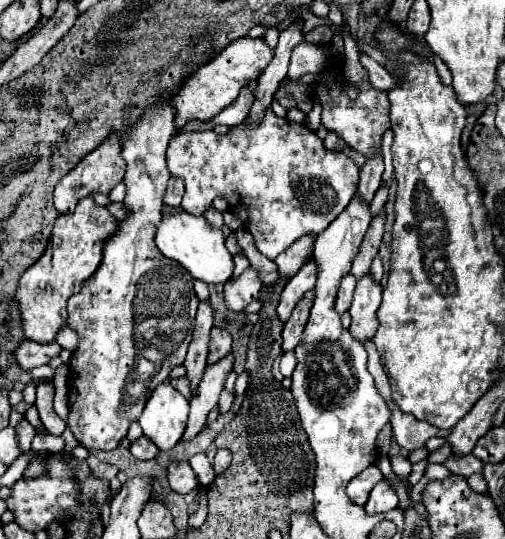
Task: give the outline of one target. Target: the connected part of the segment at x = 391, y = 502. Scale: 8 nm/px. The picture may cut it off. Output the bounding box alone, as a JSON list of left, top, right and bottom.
[365,480,399,514]

